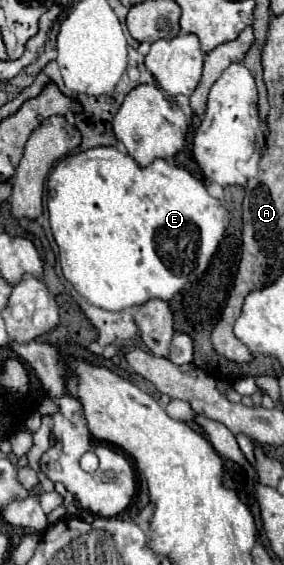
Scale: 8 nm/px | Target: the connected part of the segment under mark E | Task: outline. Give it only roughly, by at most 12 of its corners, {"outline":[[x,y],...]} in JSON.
{"outline":[[114,147],[62,159],[66,281],[118,311],[206,271],[224,207]]}

